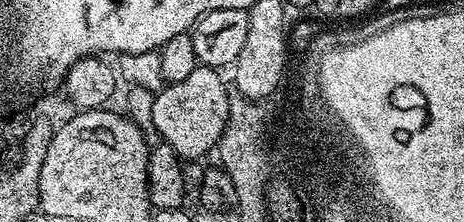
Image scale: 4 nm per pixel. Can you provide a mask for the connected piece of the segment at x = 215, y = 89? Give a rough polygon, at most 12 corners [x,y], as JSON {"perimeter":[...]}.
{"perimeter":[[216,69],[157,90],[158,137],[183,160],[219,143],[230,87]]}

